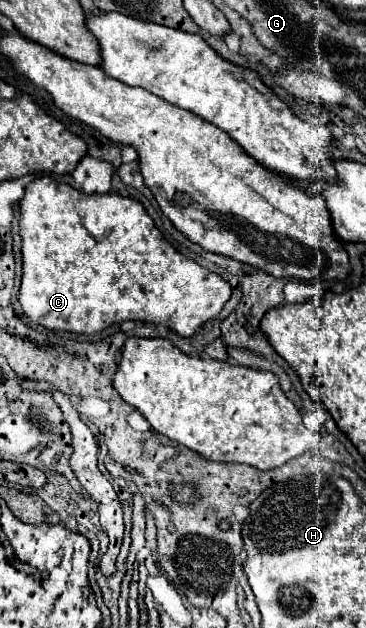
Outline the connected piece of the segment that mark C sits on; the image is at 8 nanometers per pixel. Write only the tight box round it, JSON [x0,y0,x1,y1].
[18,175,232,337]

